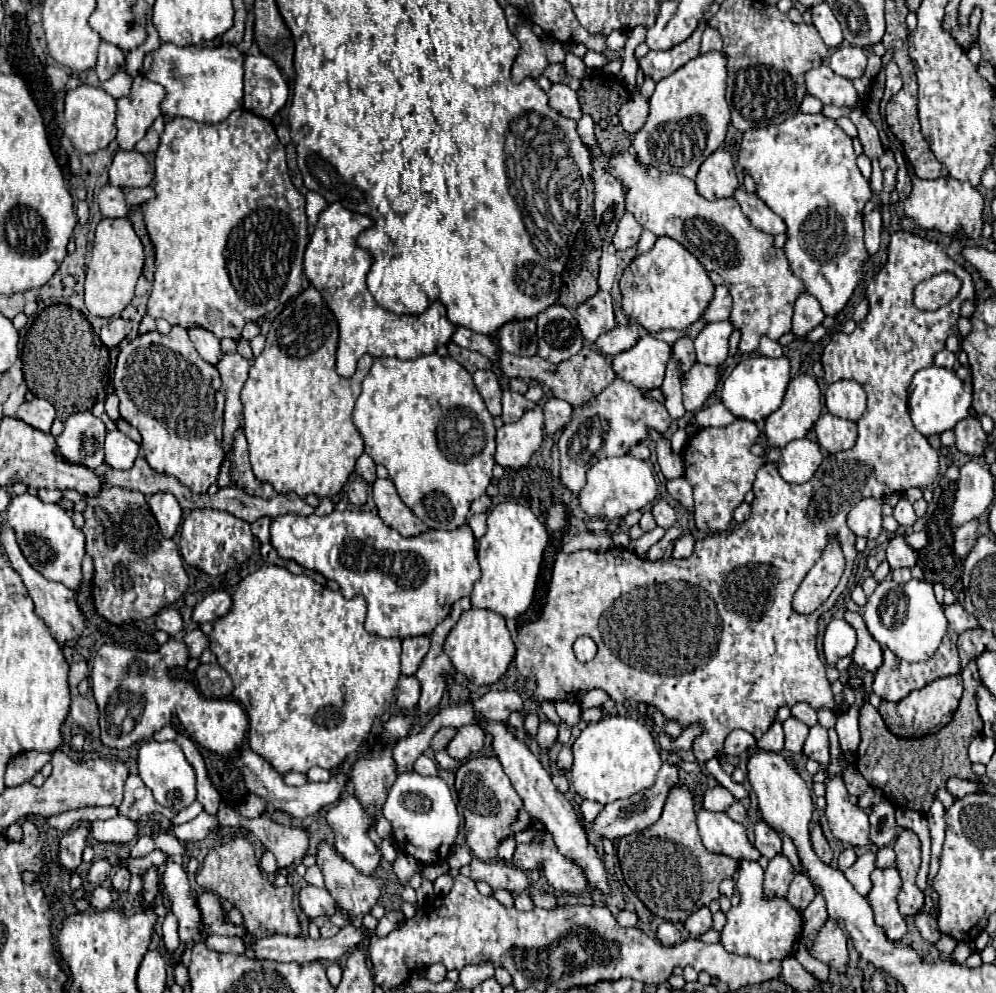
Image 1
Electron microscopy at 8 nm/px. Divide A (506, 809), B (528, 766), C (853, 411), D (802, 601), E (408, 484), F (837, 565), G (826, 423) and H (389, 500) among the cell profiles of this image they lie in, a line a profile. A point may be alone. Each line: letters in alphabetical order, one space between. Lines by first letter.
A
B
C
D F
E
G
H

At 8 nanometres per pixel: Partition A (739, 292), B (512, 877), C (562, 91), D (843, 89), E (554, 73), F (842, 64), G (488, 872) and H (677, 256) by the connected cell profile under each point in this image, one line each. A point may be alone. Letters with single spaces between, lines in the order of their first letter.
A
B G
C
D
E
F
H

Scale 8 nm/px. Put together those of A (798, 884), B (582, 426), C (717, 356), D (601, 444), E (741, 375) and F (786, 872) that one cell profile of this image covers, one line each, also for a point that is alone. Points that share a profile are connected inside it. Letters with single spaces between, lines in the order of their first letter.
A
B D
C
E
F

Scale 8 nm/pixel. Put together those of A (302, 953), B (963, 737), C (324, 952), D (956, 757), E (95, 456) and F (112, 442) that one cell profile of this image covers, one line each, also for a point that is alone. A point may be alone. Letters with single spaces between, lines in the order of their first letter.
A C
B D
E
F

